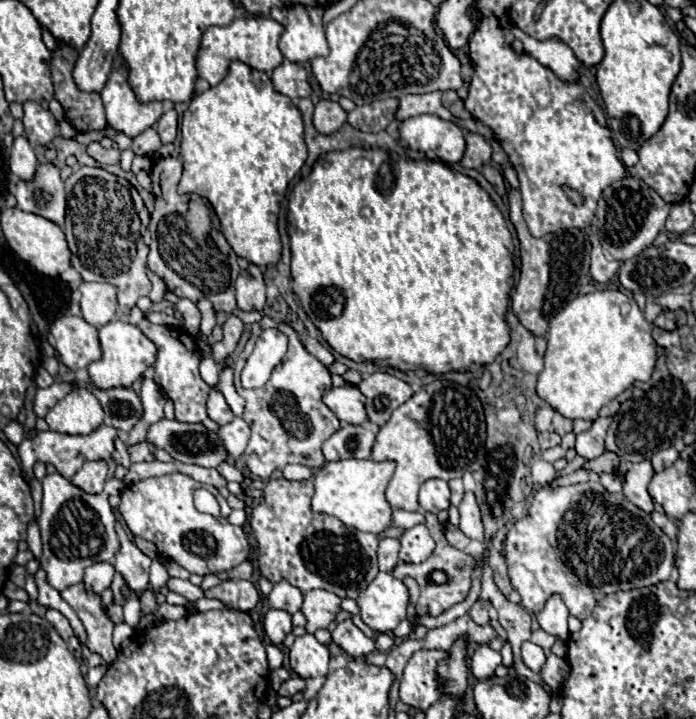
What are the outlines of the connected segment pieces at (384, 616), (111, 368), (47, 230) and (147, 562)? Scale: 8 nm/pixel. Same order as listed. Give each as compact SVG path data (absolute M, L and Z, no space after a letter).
M379 572L377 580L361 592L357 604L361 606L363 622L375 632L393 632L393 628L407 616L409 590L389 572Z
M111 320L105 326L99 328L99 342L103 350L103 358L93 362L89 370L89 378L93 386L107 390L107 388L117 388L125 386L131 388L131 384L149 368L155 364L157 358L157 346L139 330L139 326L125 322L125 320Z
M5 208L1 212L1 228L3 228L5 240L11 246L11 250L17 252L17 256L21 260L31 264L41 274L59 276L61 272L65 272L71 266L71 250L67 246L65 232L61 230L59 224L55 224L43 216L23 212L19 208Z
M117 524L117 534L119 534L119 542L121 548L115 556L115 570L121 572L125 576L127 588L133 592L143 592L149 586L149 566L151 566L151 558L145 556L131 540L129 536L123 532L123 528Z

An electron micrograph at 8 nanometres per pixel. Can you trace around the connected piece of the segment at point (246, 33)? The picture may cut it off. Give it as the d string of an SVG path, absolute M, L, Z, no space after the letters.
M247 16L247 18L237 18L229 26L211 26L201 40L201 48L197 54L197 70L199 78L207 80L211 86L219 84L229 70L229 64L233 60L241 60L249 64L251 68L257 68L261 72L271 72L283 62L283 54L277 48L277 42L283 34L283 24L279 24L273 18L265 16Z

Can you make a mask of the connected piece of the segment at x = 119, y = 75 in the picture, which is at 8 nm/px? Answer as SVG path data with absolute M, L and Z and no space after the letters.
M115 64L101 90L101 98L109 126L117 132L135 138L161 118L163 106L157 100L139 102L127 82L127 76L129 68L123 64Z

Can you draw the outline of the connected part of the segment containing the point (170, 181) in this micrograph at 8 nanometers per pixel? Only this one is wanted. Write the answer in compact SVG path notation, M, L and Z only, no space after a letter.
M173 156L161 158L153 164L151 190L155 196L155 212L159 214L159 222L155 226L157 230L151 242L149 268L165 280L169 292L181 298L189 298L193 302L205 296L213 302L215 310L233 314L237 308L233 284L237 274L241 272L237 264L237 254L225 240L217 216L211 214L209 202L197 194L177 194L181 172L181 160Z

